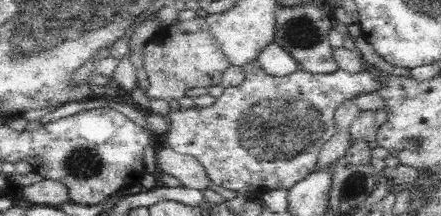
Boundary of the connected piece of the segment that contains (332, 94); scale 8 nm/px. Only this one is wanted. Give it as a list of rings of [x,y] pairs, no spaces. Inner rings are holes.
[[[257,61],[242,68],[245,74],[243,83],[226,88],[214,104],[171,109],[166,116],[170,129],[162,138],[163,144],[176,153],[195,157],[204,166],[212,185],[256,194],[269,189],[288,189],[314,172],[322,146],[339,131],[335,124],[336,108],[348,99],[356,99],[360,93],[380,91],[381,85],[367,72],[350,74],[338,69],[334,73],[314,75],[298,70],[286,77],[275,77],[267,75]]]

